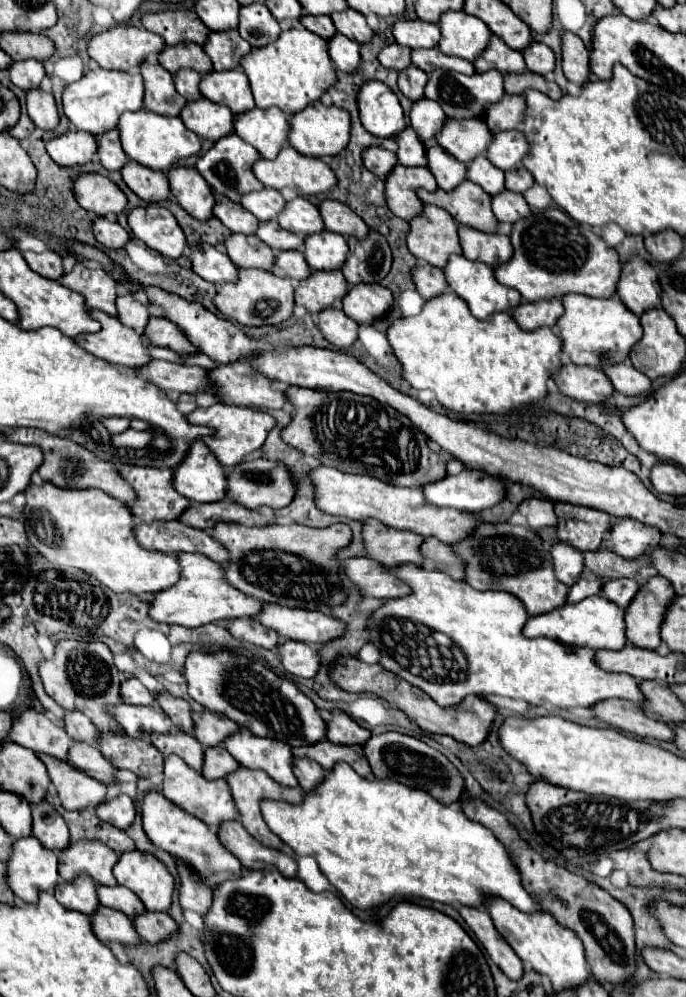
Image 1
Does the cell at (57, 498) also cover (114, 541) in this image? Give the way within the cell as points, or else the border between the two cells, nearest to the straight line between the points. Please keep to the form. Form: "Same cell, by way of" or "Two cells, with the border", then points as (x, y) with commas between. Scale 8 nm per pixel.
Same cell, by way of (114, 540)

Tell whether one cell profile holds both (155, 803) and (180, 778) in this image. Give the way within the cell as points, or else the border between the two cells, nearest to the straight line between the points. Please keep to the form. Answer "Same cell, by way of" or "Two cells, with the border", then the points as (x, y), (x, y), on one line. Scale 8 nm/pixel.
Two cells, with the border (161, 792), (169, 801), (181, 807), (183, 811), (186, 811), (193, 817), (197, 817), (197, 819), (206, 823), (212, 830), (215, 829)

